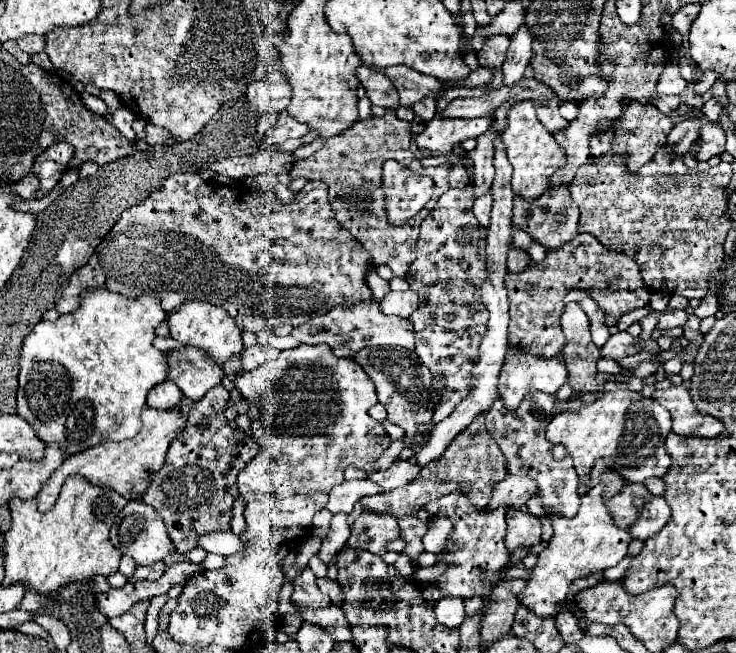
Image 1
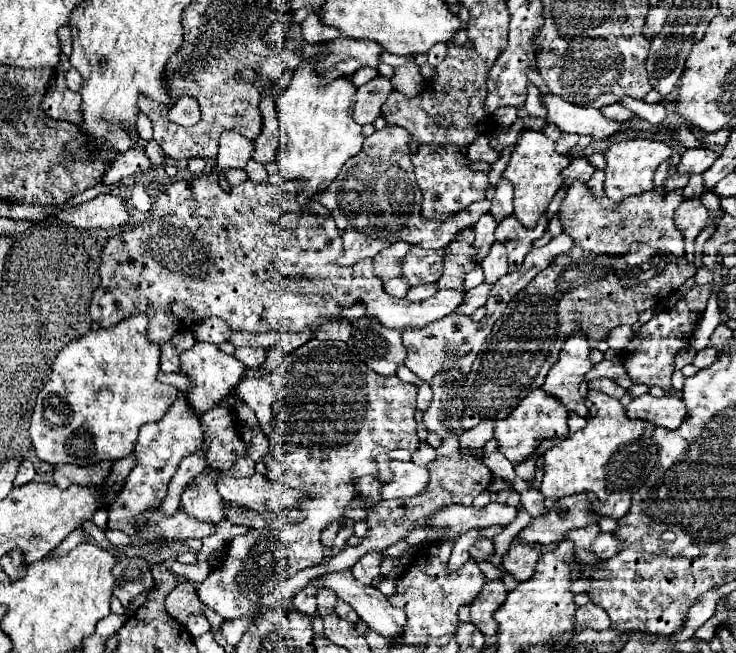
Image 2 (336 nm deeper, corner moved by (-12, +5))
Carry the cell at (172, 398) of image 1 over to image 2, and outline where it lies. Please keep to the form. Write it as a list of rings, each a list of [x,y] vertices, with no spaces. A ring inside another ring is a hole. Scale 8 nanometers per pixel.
[[[180,394],[176,398],[176,402],[172,402],[172,406],[168,408],[168,414],[164,414],[164,418],[160,422],[142,426],[136,448],[134,448],[138,462],[136,462],[134,470],[130,472],[126,484],[122,486],[120,494],[116,496],[116,500],[108,506],[108,528],[120,530],[128,536],[136,534],[138,514],[146,508],[160,506],[160,502],[166,498],[168,482],[176,474],[182,458],[194,454],[202,446],[202,440],[204,440],[204,432],[200,428],[196,410],[190,408],[188,398],[184,394]]]

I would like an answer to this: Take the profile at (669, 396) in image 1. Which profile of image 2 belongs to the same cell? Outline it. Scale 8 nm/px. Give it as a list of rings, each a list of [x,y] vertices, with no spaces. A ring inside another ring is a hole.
[[[644,394],[634,398],[628,406],[626,412],[630,418],[644,418],[654,422],[656,426],[664,426],[664,428],[678,428],[684,420],[686,414],[686,406],[684,400],[676,394],[666,394],[662,398],[656,398],[652,394]]]

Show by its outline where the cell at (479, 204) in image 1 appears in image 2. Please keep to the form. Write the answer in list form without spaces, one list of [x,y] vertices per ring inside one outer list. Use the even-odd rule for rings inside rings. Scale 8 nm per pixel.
[[[494,242],[490,246],[490,252],[488,256],[480,262],[482,270],[484,270],[484,276],[486,276],[486,282],[494,284],[496,280],[500,280],[506,272],[508,272],[508,262],[506,262],[506,254],[504,254],[504,248],[500,246],[500,242]]]

